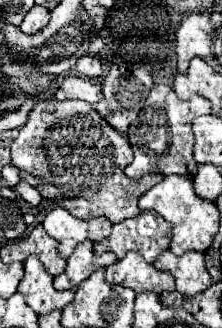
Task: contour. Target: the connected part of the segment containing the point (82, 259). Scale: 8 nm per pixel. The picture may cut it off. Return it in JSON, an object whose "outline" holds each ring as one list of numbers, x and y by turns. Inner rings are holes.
{"outline":[[85,240,69,256,65,272,55,278,55,284,53,286,57,290,75,290,83,280,87,280,87,276,91,276,91,272,95,272,95,268,107,268,115,260,117,258,113,254,95,256,93,254,93,242]]}

